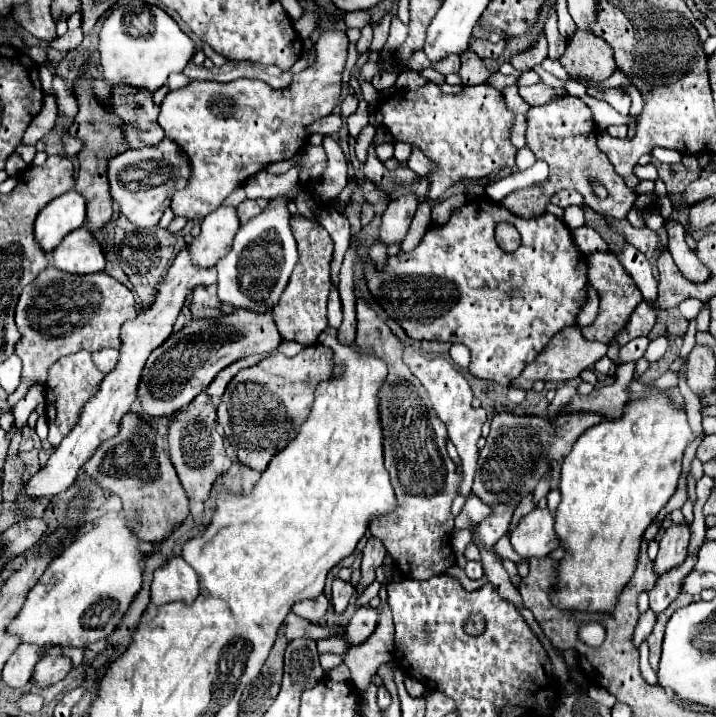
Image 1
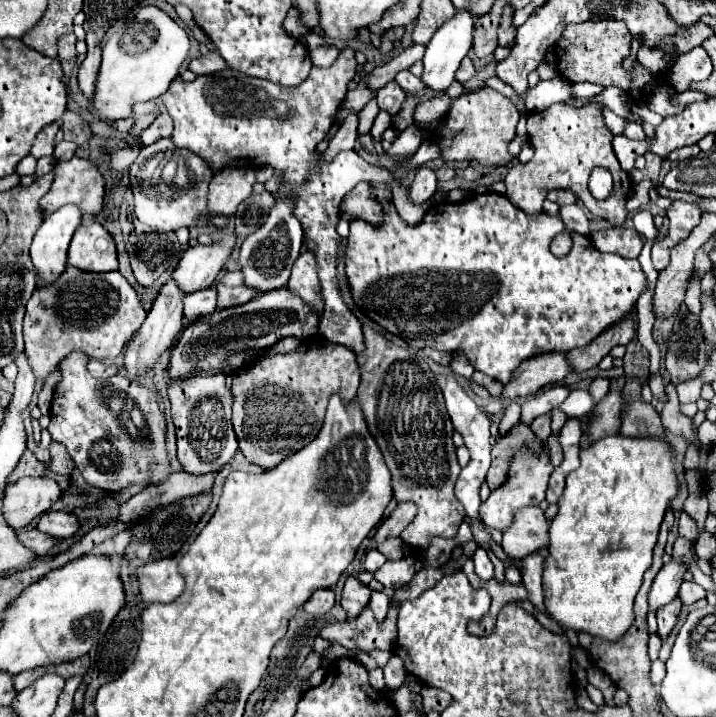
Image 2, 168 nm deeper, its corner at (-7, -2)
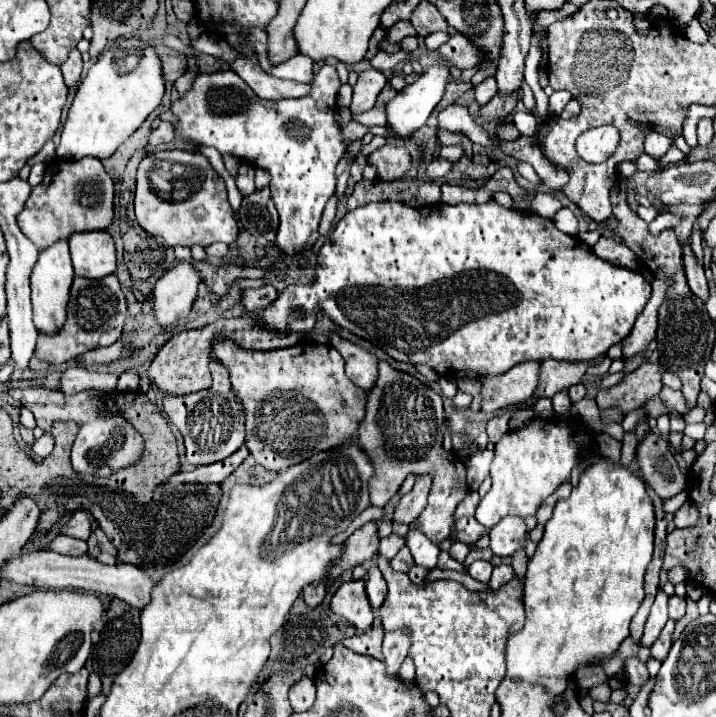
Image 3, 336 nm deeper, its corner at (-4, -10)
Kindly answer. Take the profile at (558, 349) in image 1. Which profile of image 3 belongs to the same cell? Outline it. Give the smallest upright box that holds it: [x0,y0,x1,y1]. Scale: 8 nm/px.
[481,362,539,414]

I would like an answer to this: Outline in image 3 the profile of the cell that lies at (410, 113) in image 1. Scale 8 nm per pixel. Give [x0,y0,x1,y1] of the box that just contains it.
[495,122,519,140]

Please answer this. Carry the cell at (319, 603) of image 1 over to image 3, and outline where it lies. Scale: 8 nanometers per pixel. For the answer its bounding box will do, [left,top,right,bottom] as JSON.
[303,584,325,608]

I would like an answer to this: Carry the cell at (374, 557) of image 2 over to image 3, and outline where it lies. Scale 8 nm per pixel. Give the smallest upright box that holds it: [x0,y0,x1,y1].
[379,532,405,560]

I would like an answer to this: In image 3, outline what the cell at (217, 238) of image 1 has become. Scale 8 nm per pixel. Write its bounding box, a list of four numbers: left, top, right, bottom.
[155,262,199,328]

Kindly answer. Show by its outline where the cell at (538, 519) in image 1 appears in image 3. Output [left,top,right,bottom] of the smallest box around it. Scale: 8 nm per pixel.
[489,516,527,556]

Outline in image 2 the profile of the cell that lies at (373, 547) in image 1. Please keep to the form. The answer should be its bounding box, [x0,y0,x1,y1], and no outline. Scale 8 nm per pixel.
[374,502,416,542]

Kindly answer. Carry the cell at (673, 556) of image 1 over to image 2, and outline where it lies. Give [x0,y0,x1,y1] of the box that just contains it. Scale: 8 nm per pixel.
[648,558,688,610]

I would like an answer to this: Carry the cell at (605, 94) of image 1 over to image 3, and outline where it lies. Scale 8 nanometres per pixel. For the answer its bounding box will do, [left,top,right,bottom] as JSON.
[549,90,571,116]

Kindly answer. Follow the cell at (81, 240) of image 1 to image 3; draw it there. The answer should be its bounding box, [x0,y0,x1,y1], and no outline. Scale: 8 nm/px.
[69,232,115,278]

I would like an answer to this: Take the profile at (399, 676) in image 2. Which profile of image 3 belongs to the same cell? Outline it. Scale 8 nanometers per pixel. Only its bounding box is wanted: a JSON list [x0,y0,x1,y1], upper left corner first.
[383,628,411,674]

